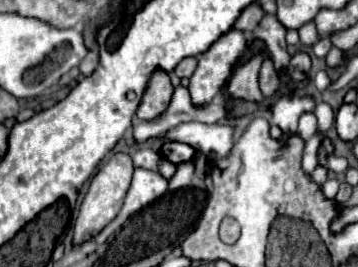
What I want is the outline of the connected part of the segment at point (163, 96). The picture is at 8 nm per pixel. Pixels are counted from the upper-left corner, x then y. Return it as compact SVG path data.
M155 69L153 77L149 77L149 85L145 87L145 93L141 97L139 109L137 109L137 117L139 119L155 119L157 115L161 115L173 95L173 85L169 79L169 73L165 73L163 69Z

